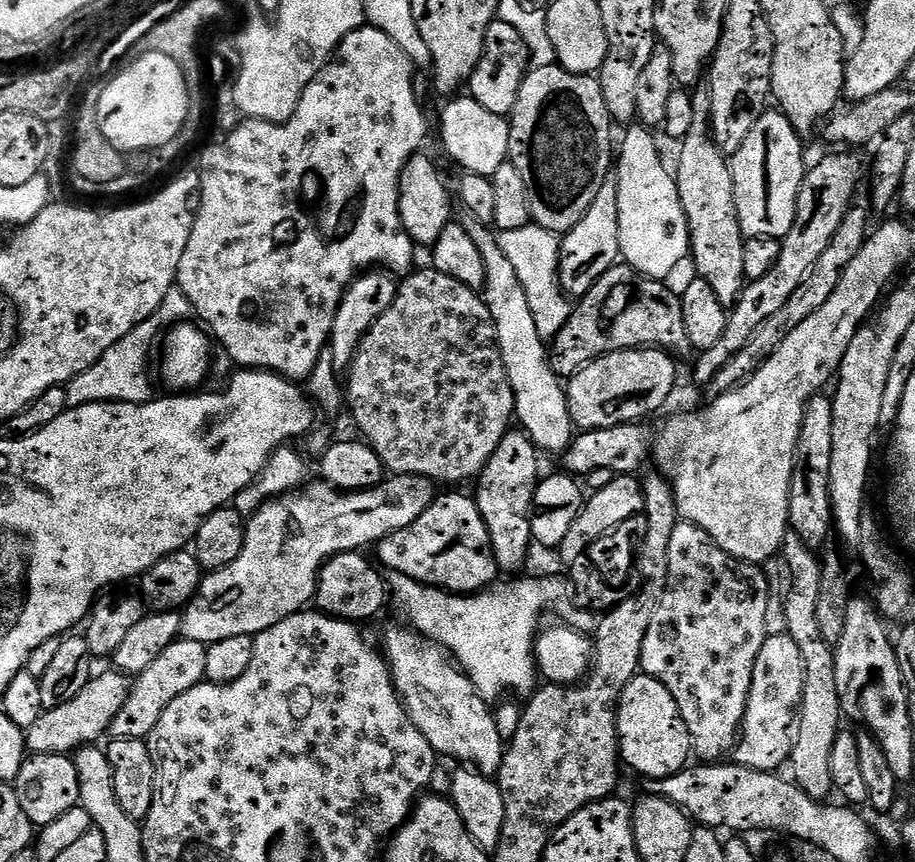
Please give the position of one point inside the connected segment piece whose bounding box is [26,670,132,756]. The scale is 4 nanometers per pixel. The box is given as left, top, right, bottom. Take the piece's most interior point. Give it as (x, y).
(62, 730)

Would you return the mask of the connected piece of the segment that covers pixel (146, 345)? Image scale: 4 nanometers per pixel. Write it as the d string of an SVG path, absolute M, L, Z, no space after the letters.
M179 286L172 288L166 298L162 298L162 306L149 320L134 326L126 338L114 342L90 370L78 374L67 384L68 407L77 408L87 404L147 404L153 399L152 392L152 351L157 351L162 337L172 325L187 321L193 315L192 303L182 294Z

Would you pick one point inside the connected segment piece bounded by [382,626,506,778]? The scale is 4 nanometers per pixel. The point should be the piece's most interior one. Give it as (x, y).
(440, 699)

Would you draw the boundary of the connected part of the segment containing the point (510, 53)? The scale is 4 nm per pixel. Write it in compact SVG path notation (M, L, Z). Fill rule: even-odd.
M497 18L486 30L482 58L474 74L466 81L466 88L472 99L478 102L478 106L486 106L490 114L508 118L511 117L514 106L518 102L518 90L529 71L528 47L522 40L522 34L518 34L518 30L510 26L510 22Z

